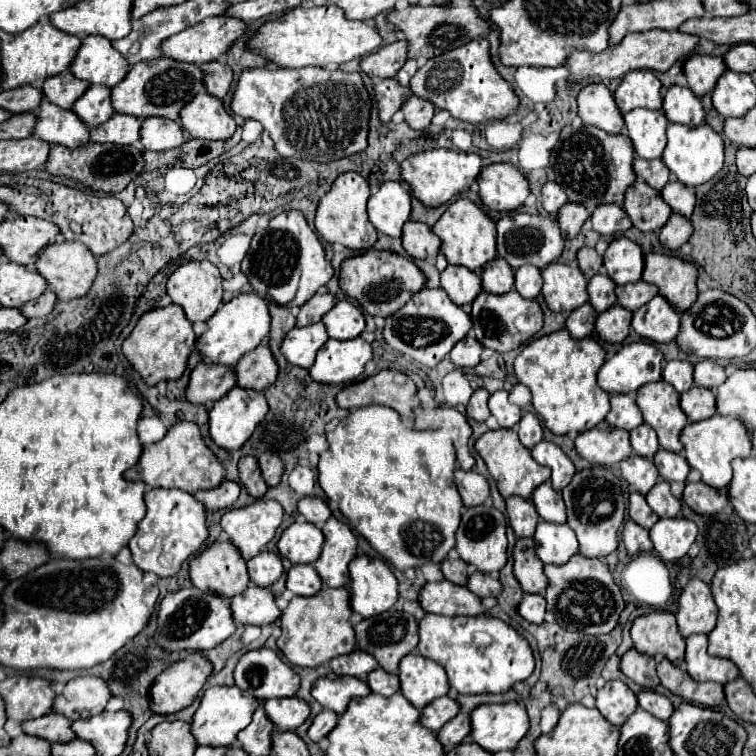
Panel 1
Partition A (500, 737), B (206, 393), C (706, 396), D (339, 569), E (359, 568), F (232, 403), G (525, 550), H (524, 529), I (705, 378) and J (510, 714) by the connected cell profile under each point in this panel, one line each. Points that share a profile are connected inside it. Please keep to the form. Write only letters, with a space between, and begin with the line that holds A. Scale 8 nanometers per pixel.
A J
B
C
D
E
F
G
H
I

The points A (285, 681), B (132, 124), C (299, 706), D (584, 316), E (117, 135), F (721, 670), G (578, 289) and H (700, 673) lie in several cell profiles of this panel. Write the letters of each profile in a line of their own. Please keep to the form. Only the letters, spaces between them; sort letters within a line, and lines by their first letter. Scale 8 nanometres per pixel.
A
B E
C
D
F H
G

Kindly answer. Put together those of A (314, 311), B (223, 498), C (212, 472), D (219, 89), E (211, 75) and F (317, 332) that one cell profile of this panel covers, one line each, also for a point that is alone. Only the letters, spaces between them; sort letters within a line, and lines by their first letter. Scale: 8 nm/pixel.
A
B
C
D E
F

